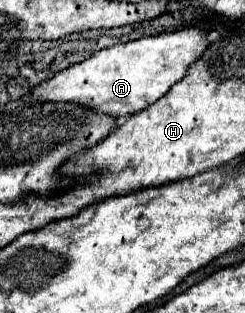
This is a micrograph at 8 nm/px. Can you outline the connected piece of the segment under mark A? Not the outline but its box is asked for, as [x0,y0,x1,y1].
[25,29,207,119]

